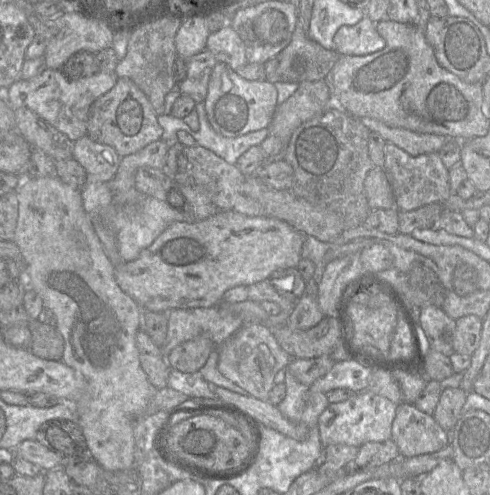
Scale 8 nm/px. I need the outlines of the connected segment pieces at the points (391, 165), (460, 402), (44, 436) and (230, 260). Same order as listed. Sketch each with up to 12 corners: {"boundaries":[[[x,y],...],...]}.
{"boundaries":[[[390,141],[383,169],[398,211],[443,203],[449,169]],[[441,392],[433,417],[447,433],[462,417],[467,393]],[[47,421],[35,439],[62,468],[94,460],[77,421]],[[231,210],[174,222],[115,267],[143,309],[209,308],[302,258],[302,232]]]}

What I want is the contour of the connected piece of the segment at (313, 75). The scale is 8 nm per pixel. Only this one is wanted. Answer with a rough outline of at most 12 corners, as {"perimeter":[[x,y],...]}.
{"perimeter":[[298,20],[289,44],[263,64],[265,79],[323,80],[340,55]]}

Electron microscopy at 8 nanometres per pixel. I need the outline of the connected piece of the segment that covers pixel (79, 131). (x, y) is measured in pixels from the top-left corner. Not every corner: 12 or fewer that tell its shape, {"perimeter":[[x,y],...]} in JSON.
{"perimeter":[[46,68],[8,88],[72,142],[87,135],[91,105],[115,71],[70,80]]}

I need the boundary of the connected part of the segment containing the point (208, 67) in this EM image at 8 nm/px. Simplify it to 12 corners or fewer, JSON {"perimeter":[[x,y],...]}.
{"perimeter":[[207,49],[190,57],[181,95],[204,102],[216,63]]}

